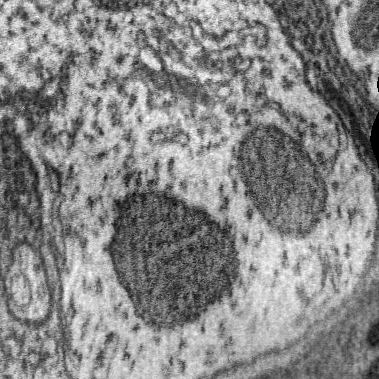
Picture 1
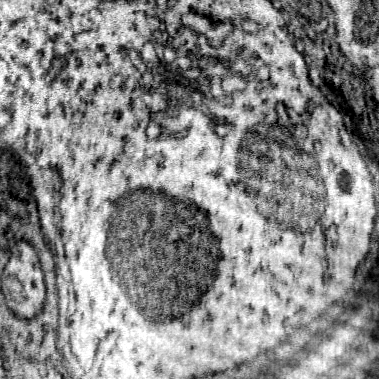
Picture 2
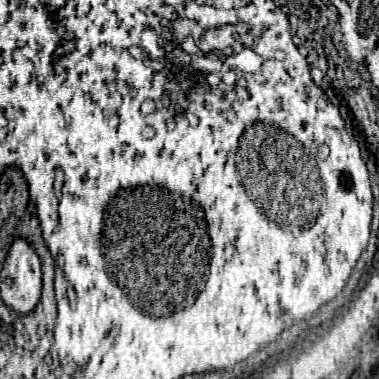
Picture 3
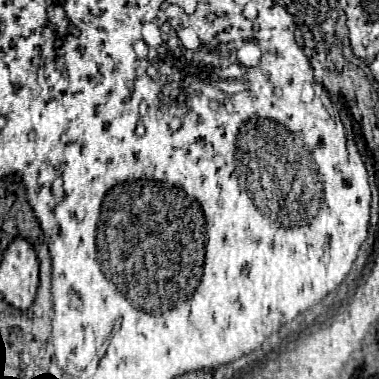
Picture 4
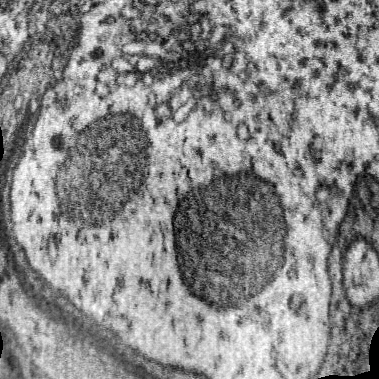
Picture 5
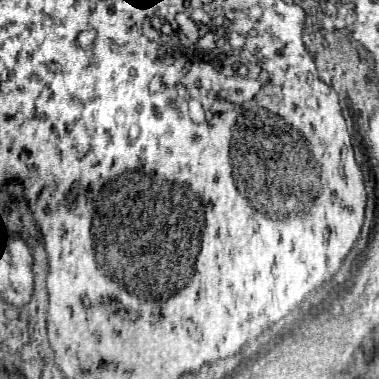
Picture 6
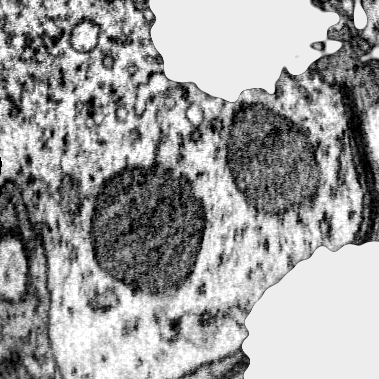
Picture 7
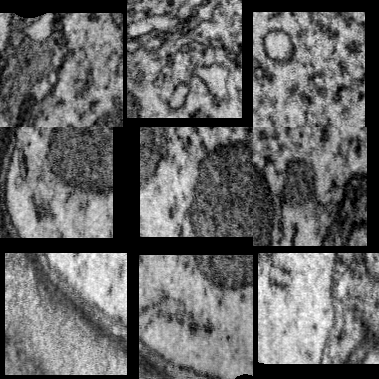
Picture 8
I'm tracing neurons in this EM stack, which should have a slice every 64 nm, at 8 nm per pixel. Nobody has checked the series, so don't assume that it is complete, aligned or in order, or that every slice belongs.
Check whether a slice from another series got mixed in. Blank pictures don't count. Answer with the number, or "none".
none

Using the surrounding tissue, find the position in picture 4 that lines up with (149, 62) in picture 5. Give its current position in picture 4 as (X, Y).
(229, 62)

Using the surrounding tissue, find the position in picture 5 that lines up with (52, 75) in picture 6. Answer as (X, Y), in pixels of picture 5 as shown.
(326, 75)

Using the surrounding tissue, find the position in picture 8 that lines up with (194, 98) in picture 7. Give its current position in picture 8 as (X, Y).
(173, 89)

